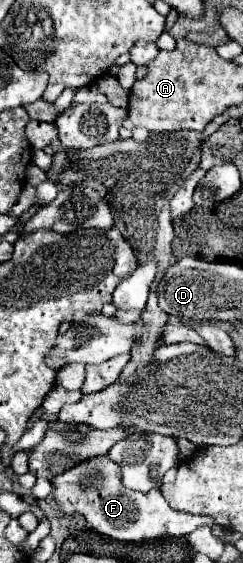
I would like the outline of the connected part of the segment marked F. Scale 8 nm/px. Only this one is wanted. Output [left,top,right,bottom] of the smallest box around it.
[51,457,209,543]

